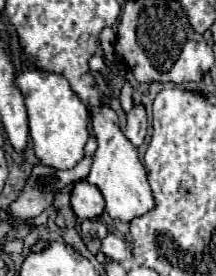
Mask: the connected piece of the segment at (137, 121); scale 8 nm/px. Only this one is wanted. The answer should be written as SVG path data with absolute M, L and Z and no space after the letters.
M135 105L131 109L131 113L127 115L127 127L125 127L125 137L135 145L139 147L145 139L145 133L147 133L147 117L145 117L145 109L143 105Z

